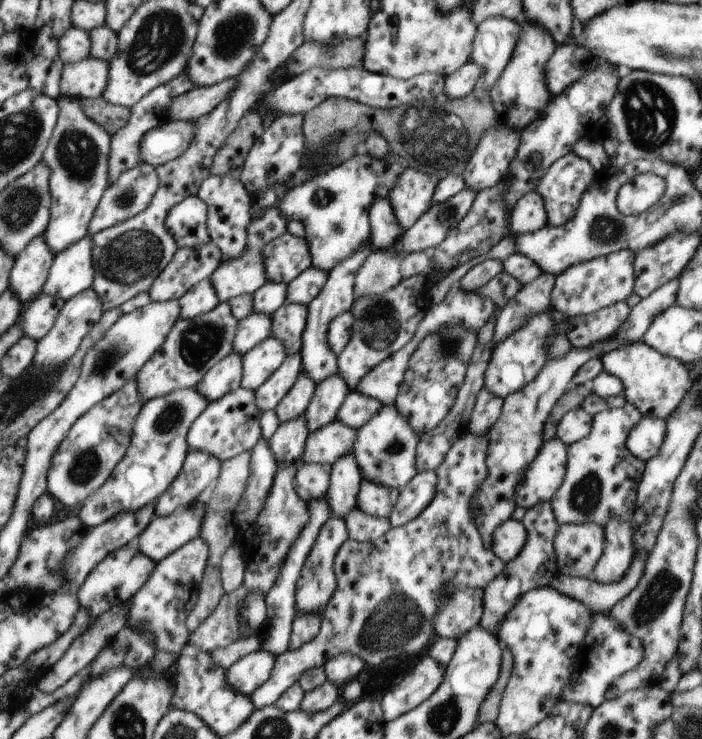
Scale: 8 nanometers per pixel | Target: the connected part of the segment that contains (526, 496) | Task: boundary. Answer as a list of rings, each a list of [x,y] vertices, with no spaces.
[[[560,439],[545,440],[538,456],[516,485],[516,504],[526,509],[550,502],[565,477],[568,447]]]

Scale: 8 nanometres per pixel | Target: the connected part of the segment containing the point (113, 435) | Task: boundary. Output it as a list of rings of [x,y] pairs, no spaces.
[[[134,378],[127,380],[119,391],[113,392],[84,414],[68,431],[67,438],[52,458],[46,480],[46,493],[56,498],[60,504],[74,508],[96,492],[106,482],[118,462],[124,458],[126,451],[130,450],[135,420],[143,403],[137,379]]]

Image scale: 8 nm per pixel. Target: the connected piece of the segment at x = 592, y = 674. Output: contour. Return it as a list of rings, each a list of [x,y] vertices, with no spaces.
[[[592,612],[592,624],[572,664],[571,679],[563,688],[560,702],[578,703],[596,708],[605,701],[605,692],[612,681],[626,671],[636,668],[644,658],[644,645],[638,637],[618,627],[611,615]]]

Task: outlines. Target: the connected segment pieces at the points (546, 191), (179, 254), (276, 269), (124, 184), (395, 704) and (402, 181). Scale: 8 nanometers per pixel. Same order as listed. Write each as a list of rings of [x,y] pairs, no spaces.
[[[572,151],[549,166],[546,174],[535,188],[543,196],[545,202],[547,224],[558,228],[571,221],[575,217],[578,205],[581,203],[582,195],[594,184],[595,179],[596,171],[590,162]]]
[[[212,242],[192,248],[177,249],[173,259],[154,280],[149,290],[152,301],[178,300],[192,286],[209,278],[224,256]]]
[[[286,231],[263,248],[268,281],[286,283],[313,266],[308,240]]]
[[[142,162],[134,168],[124,171],[114,184],[109,184],[104,190],[104,194],[100,198],[99,208],[95,211],[94,218],[91,220],[90,233],[94,236],[108,227],[123,223],[125,220],[139,215],[150,206],[158,188],[158,169],[152,165]]]
[[[423,657],[405,678],[382,698],[381,707],[387,721],[415,709],[442,684],[444,670],[432,657]]]
[[[410,167],[395,180],[387,196],[397,221],[408,230],[432,205],[438,178]]]

